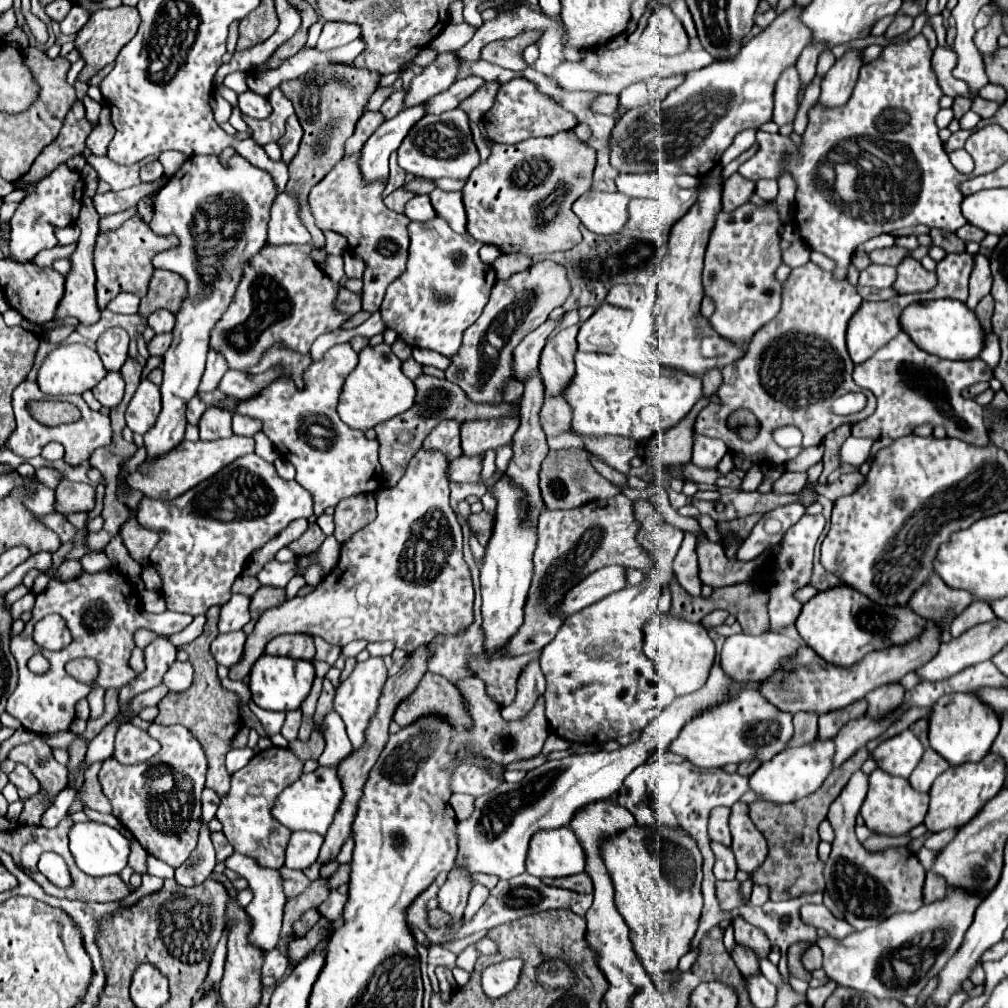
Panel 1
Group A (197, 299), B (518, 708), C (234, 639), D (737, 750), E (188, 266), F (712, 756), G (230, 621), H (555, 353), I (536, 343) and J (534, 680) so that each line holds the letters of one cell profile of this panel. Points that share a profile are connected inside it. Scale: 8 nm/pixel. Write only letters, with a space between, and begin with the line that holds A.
A E
B J
C
D F
G
H
I

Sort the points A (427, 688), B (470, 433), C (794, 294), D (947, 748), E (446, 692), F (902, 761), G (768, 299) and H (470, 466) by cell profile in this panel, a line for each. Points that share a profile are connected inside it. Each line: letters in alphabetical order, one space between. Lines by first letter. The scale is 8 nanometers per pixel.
A E
B
C
D
F
G
H

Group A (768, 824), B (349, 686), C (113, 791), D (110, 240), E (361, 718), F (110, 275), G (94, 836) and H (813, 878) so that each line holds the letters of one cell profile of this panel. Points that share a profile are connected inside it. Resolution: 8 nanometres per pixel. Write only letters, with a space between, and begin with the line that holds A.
A H
B E
C
D F
G

